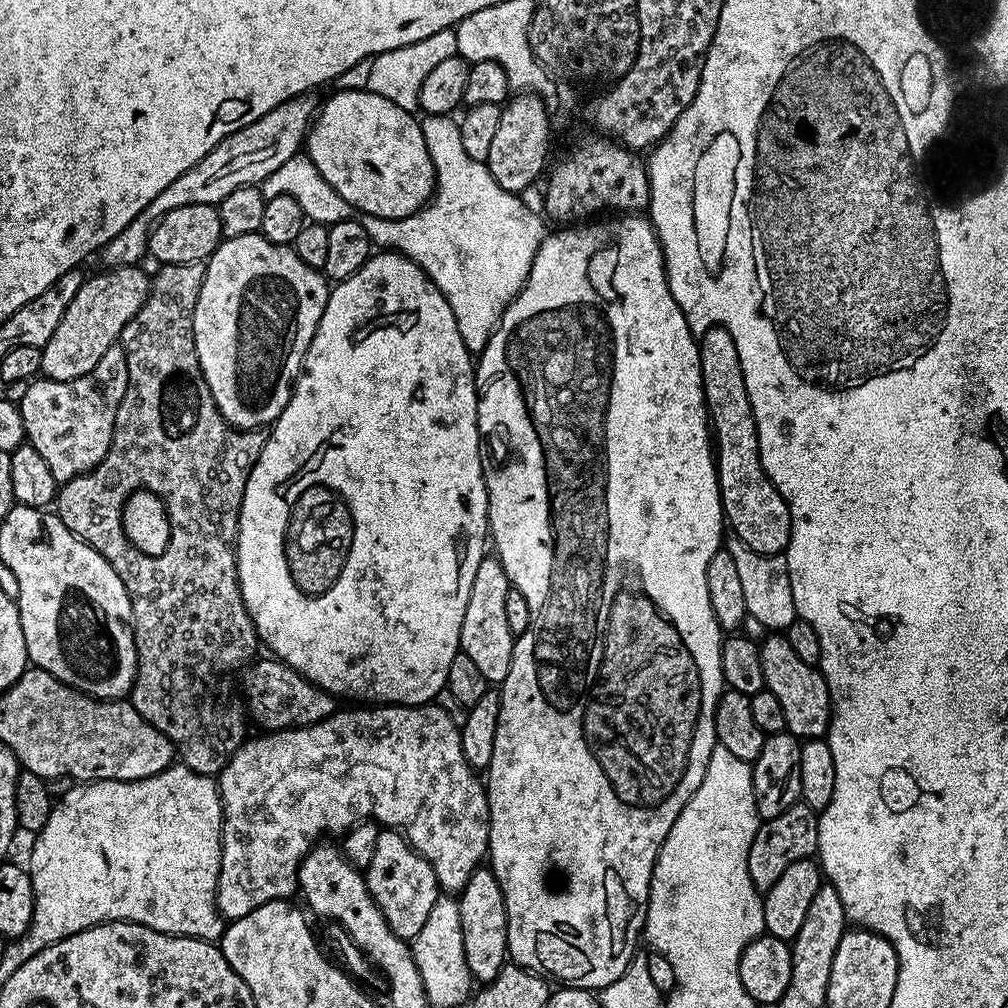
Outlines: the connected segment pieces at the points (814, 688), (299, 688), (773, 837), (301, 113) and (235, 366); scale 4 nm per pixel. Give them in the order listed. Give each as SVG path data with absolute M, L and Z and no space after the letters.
M768 634L760 644L764 687L778 698L783 712L786 713L786 729L794 733L801 742L819 740L827 737L828 723L832 720L832 699L828 684L819 667L802 662L790 646L787 635Z
M275 658L260 659L253 659L250 667L243 673L243 699L246 701L251 723L253 720L254 723L261 724L264 727L261 729L264 730L301 728L322 722L338 711L337 697L322 690L317 684L311 684L302 674L298 674L298 670Z
M797 802L794 806L782 810L778 818L763 821L754 834L754 842L748 855L750 878L756 883L757 889L767 890L770 886L774 886L774 882L778 882L778 878L782 878L782 870L786 870L786 866L794 866L794 862L815 857L819 846L818 814L810 806Z
M305 94L296 96L292 100L282 102L270 114L262 114L250 126L238 130L234 134L227 136L217 148L210 150L202 162L198 162L182 178L174 178L150 206L126 230L117 234L109 244L105 244L102 249L105 265L108 268L118 268L122 264L133 266L141 263L140 259L145 259L148 250L148 235L152 233L152 226L156 221L161 220L170 210L178 210L178 206L194 206L195 204L215 204L219 206L222 198L226 194L231 194L233 190L238 190L247 184L257 186L263 185L264 179L282 162L290 162L305 147L308 129L312 127L313 119L318 111L318 100L315 95Z
M259 232L242 234L238 238L230 238L229 240L221 239L220 245L212 251L211 256L206 261L202 290L198 294L198 302L194 310L194 346L200 369L206 378L206 386L210 386L210 394L216 403L216 409L220 411L222 418L229 426L241 430L260 430L265 426L275 424L276 419L282 414L282 410L286 410L286 402L290 402L292 389L296 386L296 378L304 366L304 355L318 330L322 310L326 310L329 291L330 284L323 271L306 266L306 262L302 262L302 258L298 258L298 254L292 247L270 242Z

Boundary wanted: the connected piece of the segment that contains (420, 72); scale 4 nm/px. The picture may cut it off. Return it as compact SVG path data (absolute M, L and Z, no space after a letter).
M447 28L440 30L436 34L430 34L429 37L419 39L418 42L411 43L410 46L399 47L398 50L384 51L382 54L373 57L368 64L368 76L365 85L367 89L376 94L380 94L382 98L389 99L394 105L402 107L407 112L413 113L419 107L419 98L421 86L425 82L427 75L431 73L443 61L457 55L458 40L455 29Z

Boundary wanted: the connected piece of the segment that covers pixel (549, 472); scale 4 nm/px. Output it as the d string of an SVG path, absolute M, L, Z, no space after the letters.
M620 214L620 215L617 215L617 216L616 216L616 217L615 217L615 220L616 220L616 224L596 224L596 223L600 223L600 222L588 222L588 223L585 223L585 224L584 224L584 225L583 225L583 226L580 226L580 227L577 227L577 228L576 228L576 229L575 229L575 230L556 230L556 231L560 231L560 232L556 232L556 233L554 233L554 234L553 234L553 236L552 236L552 233L551 233L551 234L548 234L548 235L545 235L545 238L544 238L544 240L543 240L543 241L542 241L542 243L541 243L541 244L540 244L540 249L539 249L539 250L538 250L538 254L537 254L537 255L536 255L536 257L535 257L535 258L534 258L534 262L533 262L533 263L532 263L532 265L531 265L531 266L530 266L530 274L529 274L529 275L528 275L528 280L527 280L527 282L526 282L526 283L525 283L525 284L524 284L524 285L523 285L523 286L522 286L522 290L521 290L521 291L520 291L520 292L519 292L519 294L518 294L518 295L516 295L516 297L514 297L514 299L513 299L513 300L512 300L512 303L511 303L511 304L509 304L509 305L508 305L508 308L507 308L507 310L506 310L506 311L505 311L505 312L504 312L504 313L503 313L503 314L501 314L501 315L500 315L500 322L499 322L499 324L497 324L497 326L496 326L496 328L495 328L495 330L494 330L494 331L493 331L493 332L492 332L492 336L491 336L491 338L490 338L490 339L488 339L488 345L487 345L487 346L486 346L486 347L485 347L485 348L484 348L484 351L483 351L483 352L481 352L481 353L479 353L479 356L478 356L478 363L477 363L477 364L476 364L476 365L475 365L475 370L476 370L476 386L477 386L477 389L479 389L479 392L478 392L478 395L479 395L479 397L480 397L480 401L479 401L479 402L478 402L478 422L479 422L479 423L480 423L480 439L481 439L481 441L482 441L482 459L483 459L483 461L484 461L484 484L485 484L485 485L486 485L486 486L487 486L487 487L488 487L488 530L489 530L489 533L490 533L490 544L491 544L491 547L492 547L492 544L493 544L493 546L494 546L494 547L496 547L496 548L493 548L493 549L494 549L494 554L495 554L495 556L496 556L496 557L498 557L498 559L500 559L500 561L501 561L501 562L502 562L502 566L503 566L503 567L504 567L504 569L505 569L505 570L506 570L506 574L507 574L507 575L508 575L508 583L509 583L509 585L511 585L511 587L514 587L514 588L516 588L516 589L517 589L517 590L518 590L518 591L520 591L520 593L521 593L521 594L522 594L522 598L526 598L526 599L527 599L527 600L528 600L528 605L529 605L529 606L530 606L530 626L526 626L526 634L522 634L522 635L521 635L521 636L519 636L519 637L518 637L518 639L517 639L517 640L516 640L516 641L515 641L515 643L513 643L513 646L512 646L512 661L511 661L511 662L510 662L510 674L506 674L506 678L505 678L505 679L504 679L504 683L503 683L503 684L501 684L501 685L499 685L499 688L498 688L498 691L499 691L499 693L500 693L500 713L499 713L499 714L498 714L498 730L497 730L497 731L496 731L496 737L495 737L495 738L494 738L494 754L493 754L493 755L492 755L492 757L491 757L491 758L490 758L490 762L489 762L489 763L488 763L488 766L487 766L487 769L486 769L486 787L487 787L487 790L488 790L488 855L487 855L487 857L486 857L486 860L487 860L487 863L488 863L488 864L489 864L489 865L490 865L490 867L491 867L491 869L492 869L492 871L493 871L493 872L495 872L495 874L496 874L496 877L497 877L497 878L498 878L498 886L502 886L502 887L503 887L503 888L504 888L504 901L505 901L505 902L506 902L506 918L507 918L507 919L508 919L508 943L509 943L509 945L510 945L510 960L511 960L511 963L513 963L513 964L516 964L516 965L517 965L517 966L519 966L519 967L520 967L520 968L526 968L526 969L529 969L529 970L535 970L535 971L536 971L536 972L537 972L537 973L539 973L539 975L541 975L541 976L543 976L543 977L545 977L545 978L551 978L551 979L552 979L552 980L553 980L553 981L555 981L555 980L554 980L554 979L556 979L556 980L560 980L560 981L556 981L556 982L563 982L563 983L564 983L564 984L565 984L565 985L568 985L568 986L603 986L603 985L605 985L605 984L609 984L609 983L610 983L610 982L614 982L614 981L615 981L615 980L616 980L616 977L618 977L618 976L620 976L620 975L621 975L621 974L623 974L623 972L624 972L624 970L625 970L625 969L626 969L626 968L628 968L628 967L629 967L629 966L630 966L630 962L631 962L631 961L632 961L632 957L633 957L633 955L634 955L634 949L632 949L632 908L633 908L633 910L634 910L634 911L636 911L636 914L642 914L642 913L643 913L643 912L644 912L644 911L645 911L645 910L647 910L647 908L648 908L648 886L649 886L649 883L650 883L650 874L651 874L651 873L652 873L652 871L653 871L653 870L654 870L654 866L655 866L655 865L656 865L656 854L657 854L657 851L658 851L658 850L659 850L659 849L660 849L660 848L661 848L661 846L662 846L662 845L663 845L663 844L664 844L664 833L666 833L666 832L668 832L668 831L669 831L669 830L670 830L670 826L671 826L671 825L672 825L672 822L673 822L673 819L674 819L674 817L675 817L675 816L677 816L677 814L679 814L679 813L680 813L680 809L681 809L681 808L684 808L684 807L685 807L685 806L686 806L686 802L687 802L687 801L688 801L688 798L689 798L689 795L690 795L690 794L691 794L691 792L692 792L692 791L693 791L693 790L695 790L695 789L696 789L696 785L698 785L698 784L700 784L700 783L701 783L701 782L702 782L702 778L703 778L703 777L704 777L704 765L705 765L705 763L706 763L706 761L708 761L708 759L709 759L709 758L710 758L710 754L711 754L711 753L712 753L712 750L713 750L713 747L714 747L714 733L713 733L713 731L712 731L712 714L713 714L713 712L715 712L715 711L716 711L716 707L717 707L717 706L718 706L718 702L719 702L719 701L720 701L720 693L721 693L721 691L722 691L722 677L721 677L721 675L720 675L720 646L721 646L721 643L722 643L722 629L721 629L721 626L720 626L720 623L719 623L719 622L718 622L718 621L716 621L716 620L715 620L715 618L714 618L714 617L712 617L712 607L711 607L711 606L710 606L710 594L709 594L709 593L708 593L708 592L707 592L707 591L706 591L706 589L705 589L705 587L704 587L704 568L705 568L705 567L706 567L706 566L710 566L710 558L711 558L711 557L712 557L712 553L714 553L714 552L716 552L716 551L717 551L717 550L719 550L719 548L720 548L720 547L721 547L721 546L722 546L722 535L721 535L721 536L720 536L720 524L721 524L721 528L722 528L722 509L721 509L721 506L720 506L720 484L719 484L719 482L718 482L718 481L716 481L716 479L715 479L715 478L714 478L714 444L713 444L713 441L712 441L712 440L711 440L711 439L708 439L708 440L704 440L704 432L705 432L705 436L706 436L706 409L705 409L705 407L704 407L704 387L703 387L703 386L702 386L702 366L701 366L701 365L700 365L700 362L699 362L699 359L698 359L698 340L697 340L697 337L695 337L695 336L693 336L693 335L691 335L691 334L690 334L690 333L689 333L689 330L688 330L688 323L687 323L687 322L685 322L685 321L684 321L684 319L682 319L682 313L681 313L681 310L680 310L680 308L679 308L679 307L678 307L678 306L677 306L677 305L676 305L676 304L674 304L674 303L672 303L672 295L671 295L671 294L670 294L670 290L669 290L669 289L668 289L668 287L667 287L667 286L666 286L666 277L665 277L665 274L664 274L664 252L663 252L663 251L662 251L662 250L661 250L661 249L660 249L660 248L659 248L659 246L658 246L658 241L657 241L657 238L656 238L656 233L655 233L655 231L652 231L652 230L650 230L650 224L649 224L649 221L648 221L648 220L647 220L647 219L645 219L645 217L644 217L644 216L643 216L643 215L640 215L640 214Z

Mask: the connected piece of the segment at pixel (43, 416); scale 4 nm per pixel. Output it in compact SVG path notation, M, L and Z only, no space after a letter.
M119 343L110 346L110 350L102 354L98 366L94 366L90 374L82 374L82 378L66 382L36 378L29 383L19 404L24 435L27 443L42 454L42 462L50 466L57 485L89 472L106 458L114 434L114 418L127 385L126 354Z

